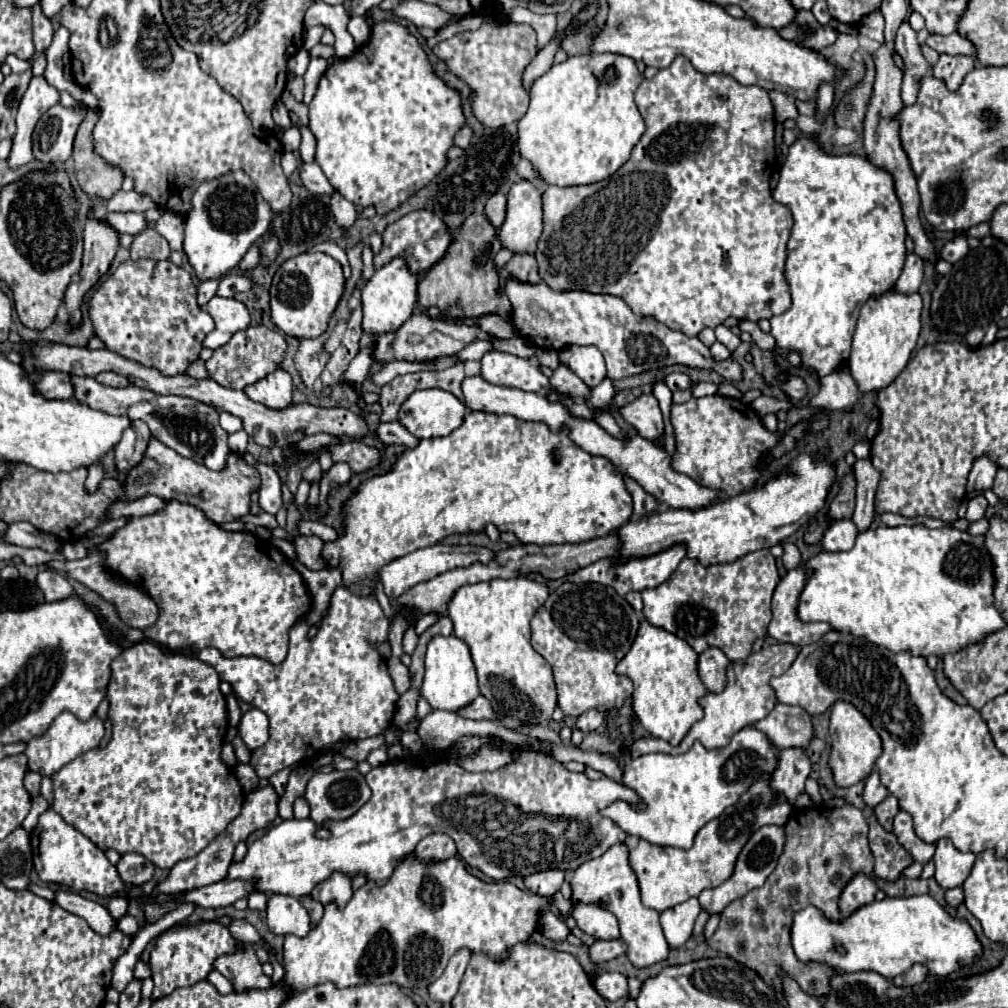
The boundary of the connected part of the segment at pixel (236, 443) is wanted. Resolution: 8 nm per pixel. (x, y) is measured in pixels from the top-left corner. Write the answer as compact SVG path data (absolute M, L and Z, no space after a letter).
M238 430L236 434L232 434L232 452L242 456L246 452L246 442L248 442L248 434L244 430Z

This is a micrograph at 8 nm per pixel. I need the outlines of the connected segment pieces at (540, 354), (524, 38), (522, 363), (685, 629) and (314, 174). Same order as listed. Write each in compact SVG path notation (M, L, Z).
M538 348L538 350L536 350L536 360L538 360L538 364L548 366L548 368L552 368L552 370L560 366L558 352L556 352L556 350L542 350L542 348Z
M498 14L480 26L476 32L462 32L450 40L434 46L434 52L472 88L472 108L476 118L488 128L500 128L520 120L528 110L528 90L522 86L522 74L530 60L536 56L536 32L528 24L508 22L494 26Z
M490 350L480 360L482 378L496 386L520 388L528 392L544 392L550 386L550 379L534 366L534 362L508 354Z
M766 548L750 552L734 562L712 564L712 566L704 566L700 560L686 556L666 582L662 582L656 588L642 590L644 616L650 624L660 626L684 638L698 654L708 648L720 648L730 662L744 662L752 654L754 640L766 636L766 628L772 618L770 602L778 582L780 582L780 574L776 568L776 558Z
M316 162L312 164L302 164L300 168L300 178L302 178L302 184L314 192L314 194L332 194L334 188L332 184L326 180L322 168L318 168Z

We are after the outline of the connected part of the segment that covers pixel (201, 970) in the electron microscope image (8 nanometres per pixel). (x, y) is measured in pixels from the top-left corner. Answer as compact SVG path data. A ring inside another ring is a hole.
M196 922L192 926L182 926L178 930L168 930L164 932L154 950L162 950L156 956L152 956L150 966L152 966L152 978L154 978L154 992L152 992L152 1000L158 1000L162 996L172 994L176 988L180 986L192 986L200 980L206 978L206 974L212 970L212 962L224 954L228 950L234 952L236 950L236 940L232 938L230 930L226 926L220 926L216 922ZM204 950L212 950L212 956Z

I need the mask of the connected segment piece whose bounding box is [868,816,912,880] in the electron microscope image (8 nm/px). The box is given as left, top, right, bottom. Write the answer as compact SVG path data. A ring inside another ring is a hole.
M870 818L870 848L874 854L874 874L878 878L896 880L902 870L912 864L912 856L904 850L904 846L898 844L896 836L892 832L886 832L876 818Z

